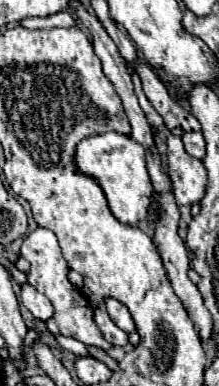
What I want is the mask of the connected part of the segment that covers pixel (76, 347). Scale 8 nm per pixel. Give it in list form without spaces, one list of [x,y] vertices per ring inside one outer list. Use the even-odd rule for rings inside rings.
[[[57,336],[57,342],[59,342],[59,346],[61,348],[65,348],[65,350],[69,350],[69,352],[73,352],[73,354],[77,354],[77,356],[89,356],[89,352],[87,352],[87,346],[85,344],[81,344],[81,342],[77,342],[77,340],[73,340],[73,338],[65,338],[65,336]]]

